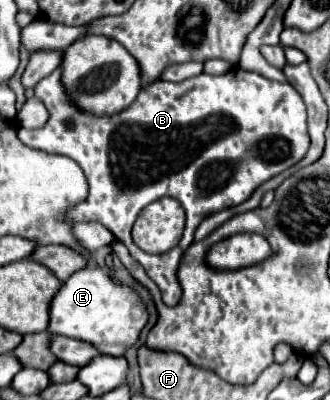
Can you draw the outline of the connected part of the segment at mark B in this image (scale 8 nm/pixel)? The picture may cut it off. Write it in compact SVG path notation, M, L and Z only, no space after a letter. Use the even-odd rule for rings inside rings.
M59 68L41 80L35 88L35 96L45 104L49 112L49 120L43 128L37 130L19 130L19 140L37 150L45 150L51 154L63 154L73 158L87 182L89 182L89 196L69 210L69 220L73 222L101 222L107 226L119 242L123 242L129 254L145 268L147 276L159 286L163 294L163 302L173 306L181 298L181 288L175 278L177 264L183 252L193 242L193 234L203 218L211 216L213 212L221 212L225 208L237 206L245 202L253 190L273 178L275 174L291 168L299 162L307 148L309 148L309 134L307 134L307 112L301 96L295 92L291 84L281 84L263 78L257 72L247 72L243 68L233 68L233 72L225 76L207 76L201 74L199 78L189 78L181 84L159 80L149 88L141 90L137 100L119 114L113 116L93 116L83 114L75 106L67 102L65 88L61 84ZM159 198L177 198L185 208L186 221L181 242L165 252L165 254L147 254L137 248L131 240L131 228L137 214L151 202Z

